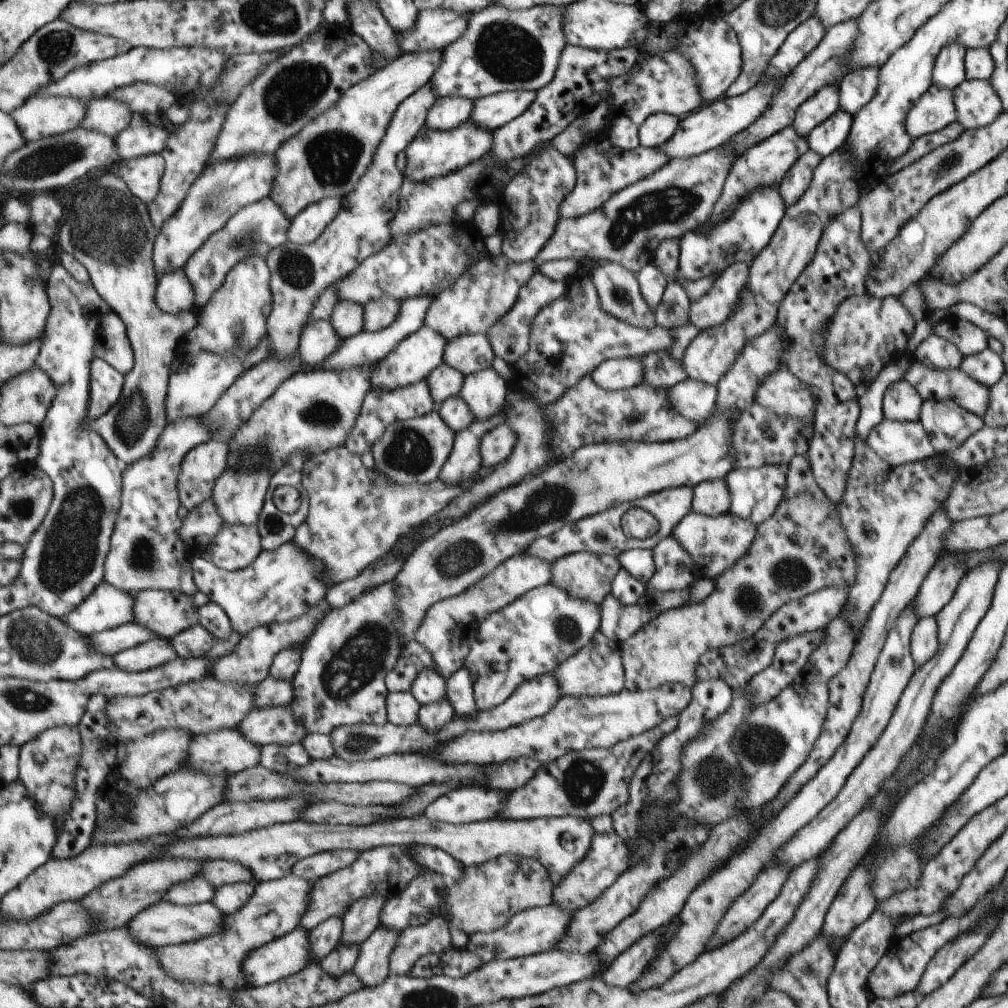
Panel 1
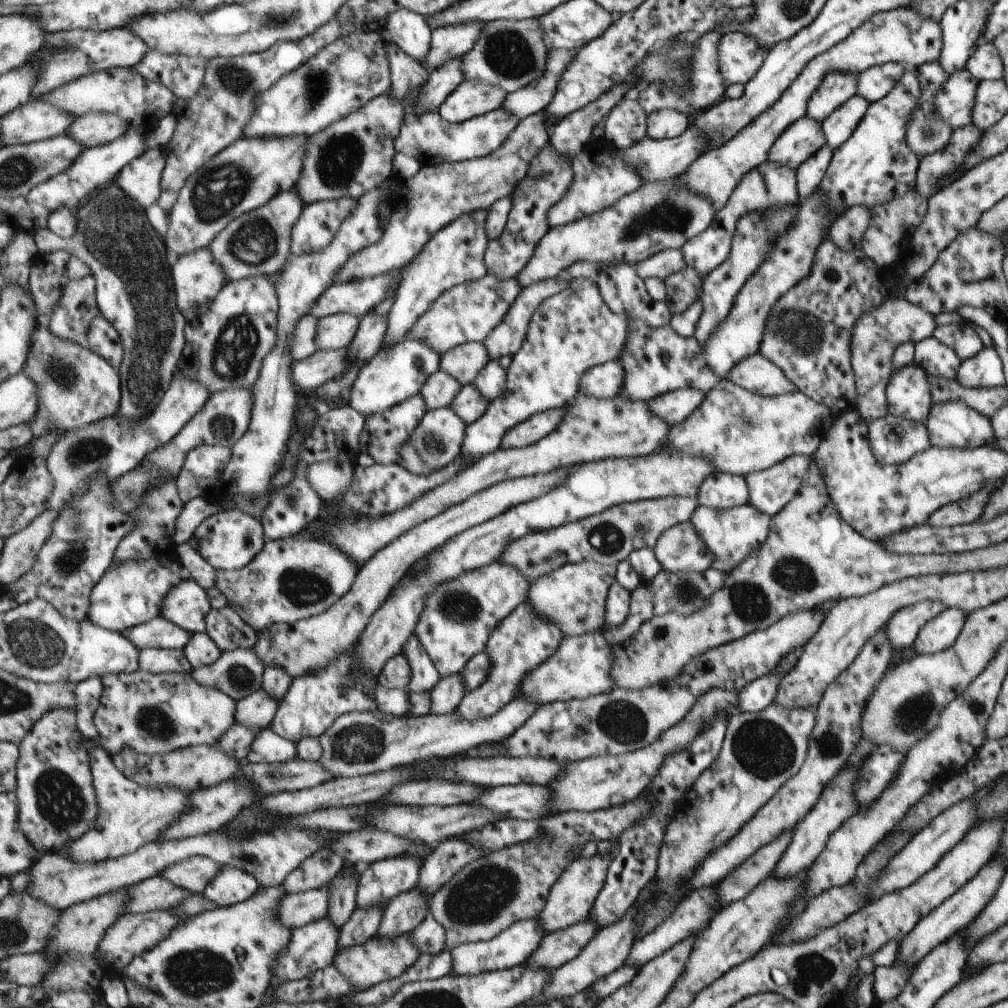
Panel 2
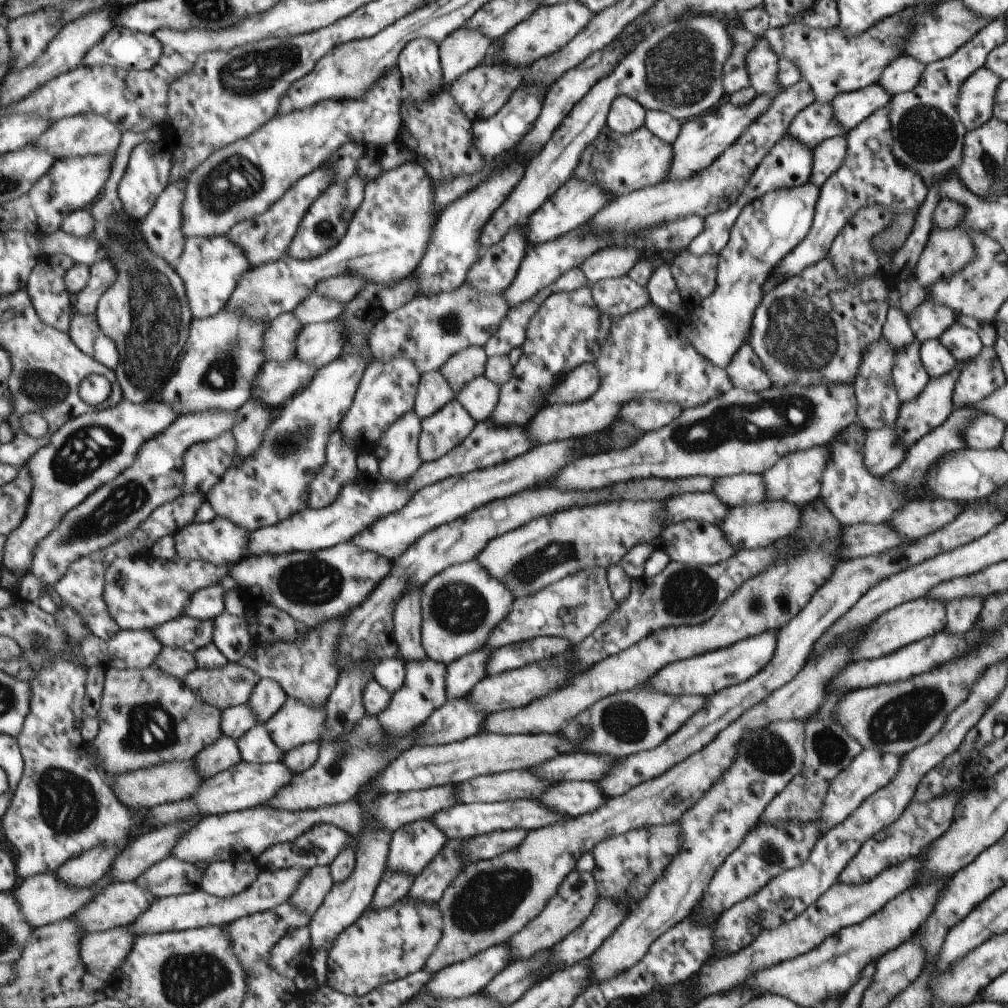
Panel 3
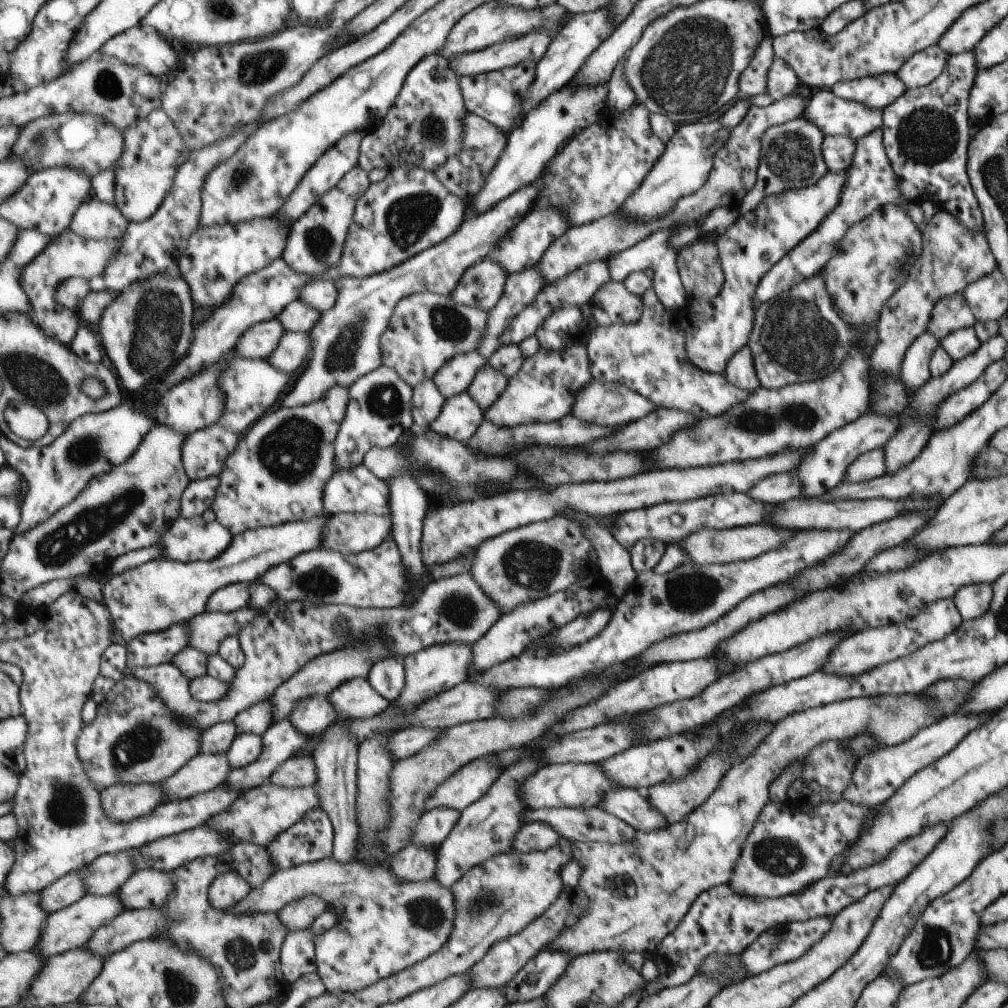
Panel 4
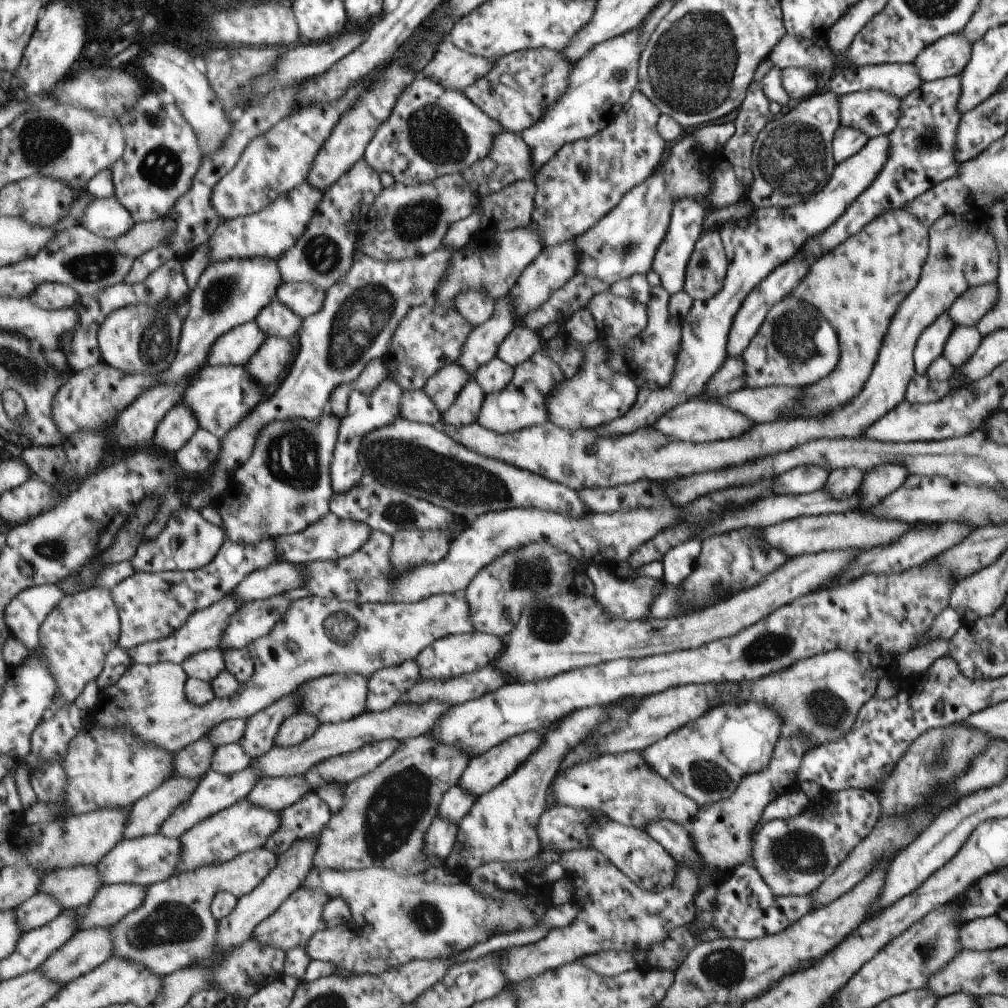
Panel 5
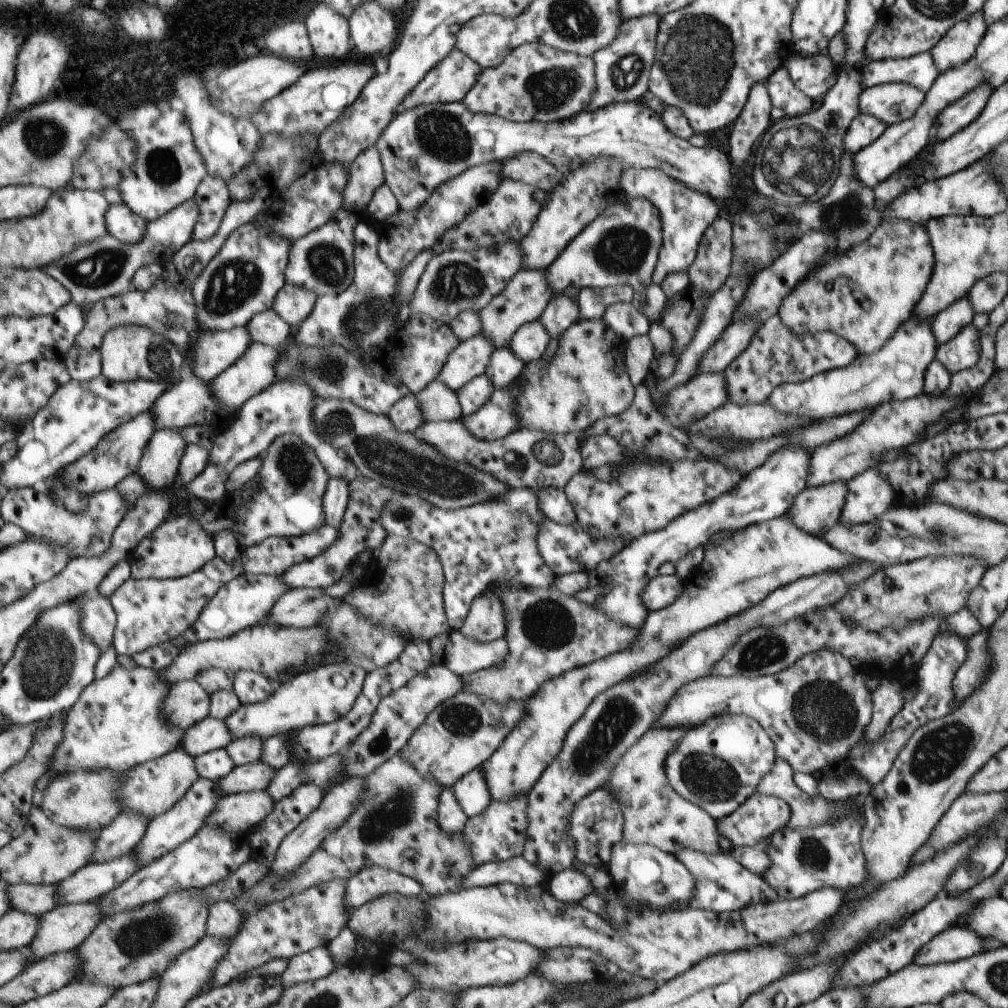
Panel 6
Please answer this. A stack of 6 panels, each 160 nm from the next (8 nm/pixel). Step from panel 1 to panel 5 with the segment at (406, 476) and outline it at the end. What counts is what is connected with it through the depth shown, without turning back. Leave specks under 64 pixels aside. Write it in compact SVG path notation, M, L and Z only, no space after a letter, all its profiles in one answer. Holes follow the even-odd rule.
M469 377L469 382L460 390L452 406L444 412L441 422L454 427L463 426L476 420L484 392L481 387Z

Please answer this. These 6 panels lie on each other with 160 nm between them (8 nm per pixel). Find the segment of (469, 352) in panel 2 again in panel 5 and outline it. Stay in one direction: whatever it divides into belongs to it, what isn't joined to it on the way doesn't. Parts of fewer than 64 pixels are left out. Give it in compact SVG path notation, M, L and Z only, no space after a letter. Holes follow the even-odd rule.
M450 363L443 366L423 390L431 396L436 407L444 414L452 406L456 396L467 382L469 382L469 374L459 364Z

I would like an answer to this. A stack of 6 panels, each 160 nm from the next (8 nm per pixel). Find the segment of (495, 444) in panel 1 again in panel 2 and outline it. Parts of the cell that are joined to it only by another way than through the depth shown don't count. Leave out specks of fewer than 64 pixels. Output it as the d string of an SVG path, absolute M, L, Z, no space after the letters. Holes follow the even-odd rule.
M553 408L532 415L505 432L501 438L500 448L507 450L513 446L517 448L529 446L539 438L547 436L551 430L555 430L561 424L561 418L563 418L563 408Z

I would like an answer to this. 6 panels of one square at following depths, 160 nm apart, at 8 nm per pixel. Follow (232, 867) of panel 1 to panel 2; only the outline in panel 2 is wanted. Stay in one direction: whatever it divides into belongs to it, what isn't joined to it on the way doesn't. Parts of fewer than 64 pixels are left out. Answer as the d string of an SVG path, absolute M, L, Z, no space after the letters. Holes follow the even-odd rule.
M197 856L173 864L168 871L160 874L160 876L171 880L189 892L204 893L207 886L215 880L215 876L219 876L221 870L223 870L223 866L214 859Z

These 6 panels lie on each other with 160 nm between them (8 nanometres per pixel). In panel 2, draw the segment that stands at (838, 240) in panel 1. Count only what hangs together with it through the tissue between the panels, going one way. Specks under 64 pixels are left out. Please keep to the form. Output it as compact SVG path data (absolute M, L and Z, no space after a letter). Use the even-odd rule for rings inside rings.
M827 237L822 240L813 254L809 274L783 296L777 298L765 322L758 354L779 368L785 378L795 386L796 391L805 394L817 404L825 404L825 408L831 408L829 414L833 419L836 419L835 416L851 412L856 407L857 396L849 360L851 328L855 320L861 316L861 312L877 308L890 296L890 294L885 296L889 293L885 287L879 287L885 286L879 277L879 268L863 254L860 244L857 244L851 252L843 252Z

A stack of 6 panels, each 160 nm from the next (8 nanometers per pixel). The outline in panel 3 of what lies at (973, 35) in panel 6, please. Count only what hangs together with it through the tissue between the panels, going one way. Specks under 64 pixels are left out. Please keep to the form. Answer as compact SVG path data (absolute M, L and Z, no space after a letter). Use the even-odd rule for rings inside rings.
M901 56L891 60L881 76L877 78L877 84L893 97L895 94L903 93L911 90L917 80L921 78L921 72L923 72L925 65L919 64L917 60L913 60L911 56Z

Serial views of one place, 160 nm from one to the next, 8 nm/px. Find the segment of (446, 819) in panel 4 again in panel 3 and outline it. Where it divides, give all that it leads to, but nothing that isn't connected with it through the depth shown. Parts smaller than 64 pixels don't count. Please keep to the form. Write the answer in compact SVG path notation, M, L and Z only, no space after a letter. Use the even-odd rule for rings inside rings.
M431 819L401 826L393 838L393 852L387 858L386 871L417 876L441 854L446 838Z

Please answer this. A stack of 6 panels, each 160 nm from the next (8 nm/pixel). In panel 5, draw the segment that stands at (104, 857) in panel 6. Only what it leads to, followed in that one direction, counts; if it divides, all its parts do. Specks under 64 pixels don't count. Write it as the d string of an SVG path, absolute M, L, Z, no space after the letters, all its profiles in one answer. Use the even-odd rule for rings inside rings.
M173 776L139 800L129 814L123 832L124 839L134 840L160 833L163 824L173 816L173 812L176 812L181 804L191 800L199 781L185 776Z

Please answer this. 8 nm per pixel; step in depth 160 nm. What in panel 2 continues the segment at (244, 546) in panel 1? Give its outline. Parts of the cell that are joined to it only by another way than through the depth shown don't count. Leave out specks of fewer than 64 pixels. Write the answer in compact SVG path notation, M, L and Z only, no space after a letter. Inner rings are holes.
M233 509L232 511L222 510L211 516L197 528L189 544L214 569L237 571L252 563L255 556L263 550L266 541L260 518Z

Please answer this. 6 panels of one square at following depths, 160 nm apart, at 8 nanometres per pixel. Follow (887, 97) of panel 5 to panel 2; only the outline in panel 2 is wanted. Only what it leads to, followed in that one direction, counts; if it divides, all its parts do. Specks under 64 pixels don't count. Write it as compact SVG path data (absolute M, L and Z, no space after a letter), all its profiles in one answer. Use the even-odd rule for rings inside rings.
M804 115L777 136L765 161L795 170L824 145L820 123Z

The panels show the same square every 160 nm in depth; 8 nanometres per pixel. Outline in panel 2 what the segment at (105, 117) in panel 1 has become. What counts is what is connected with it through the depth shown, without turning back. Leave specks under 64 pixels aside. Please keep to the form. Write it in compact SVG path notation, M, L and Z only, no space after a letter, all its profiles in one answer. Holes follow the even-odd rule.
M93 112L77 117L66 134L85 148L101 147L124 136L130 127L129 122L117 114Z

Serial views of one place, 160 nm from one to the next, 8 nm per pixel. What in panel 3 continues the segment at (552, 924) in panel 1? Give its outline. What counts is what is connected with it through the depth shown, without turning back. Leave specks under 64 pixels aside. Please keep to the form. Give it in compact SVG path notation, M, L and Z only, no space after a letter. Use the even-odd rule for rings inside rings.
M506 943L495 944L487 950L477 952L468 960L454 963L450 967L443 968L433 975L429 984L420 992L423 994L435 994L437 998L463 998L480 992L489 982L509 963L509 948Z

